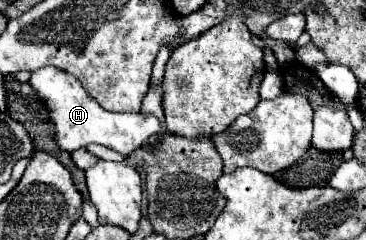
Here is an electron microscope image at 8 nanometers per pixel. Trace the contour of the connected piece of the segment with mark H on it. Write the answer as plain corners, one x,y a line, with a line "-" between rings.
44,66
40,70
34,70
30,76
30,86
34,92
44,100
44,106
48,110
50,122
56,128
56,146
66,152
74,152
76,148
84,148
90,142
108,146
120,154
130,154
136,148
142,146
142,142
158,134
162,130
162,124
158,118
144,116
144,114
118,114
118,112
106,112
80,84
80,80
60,68

